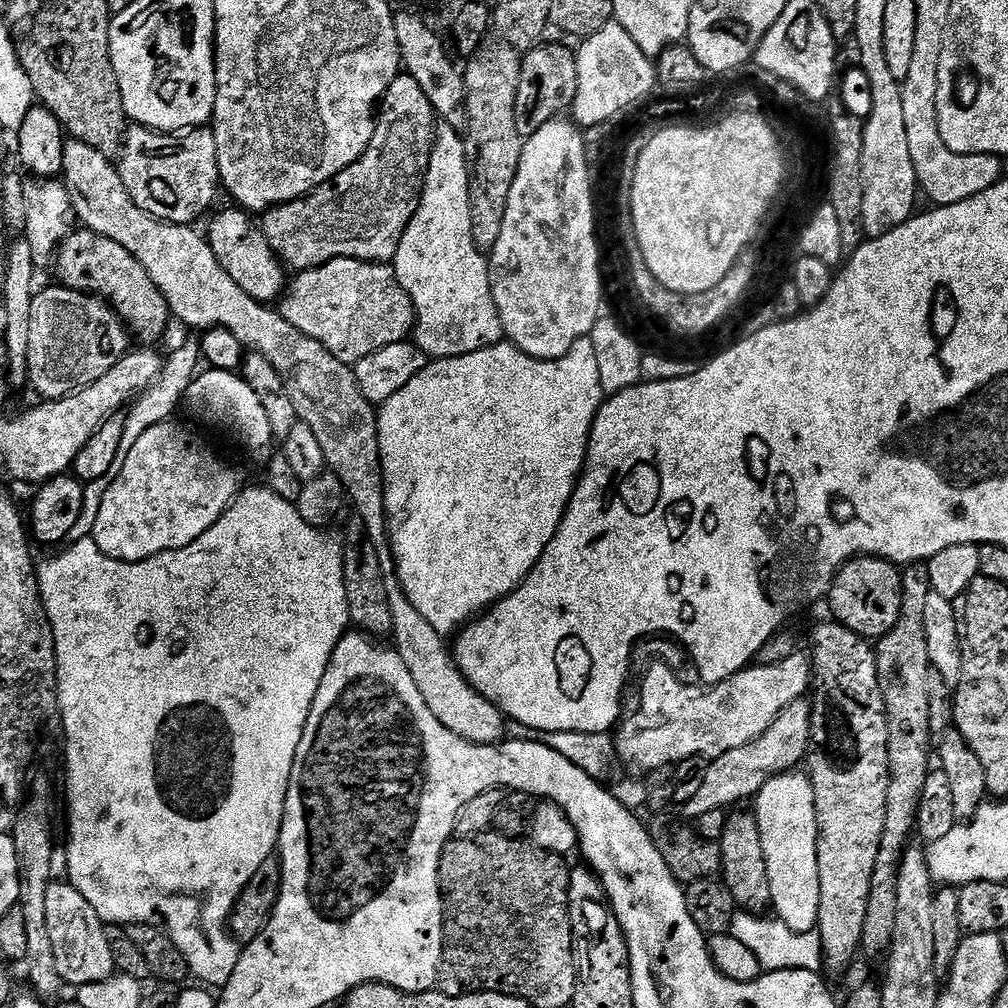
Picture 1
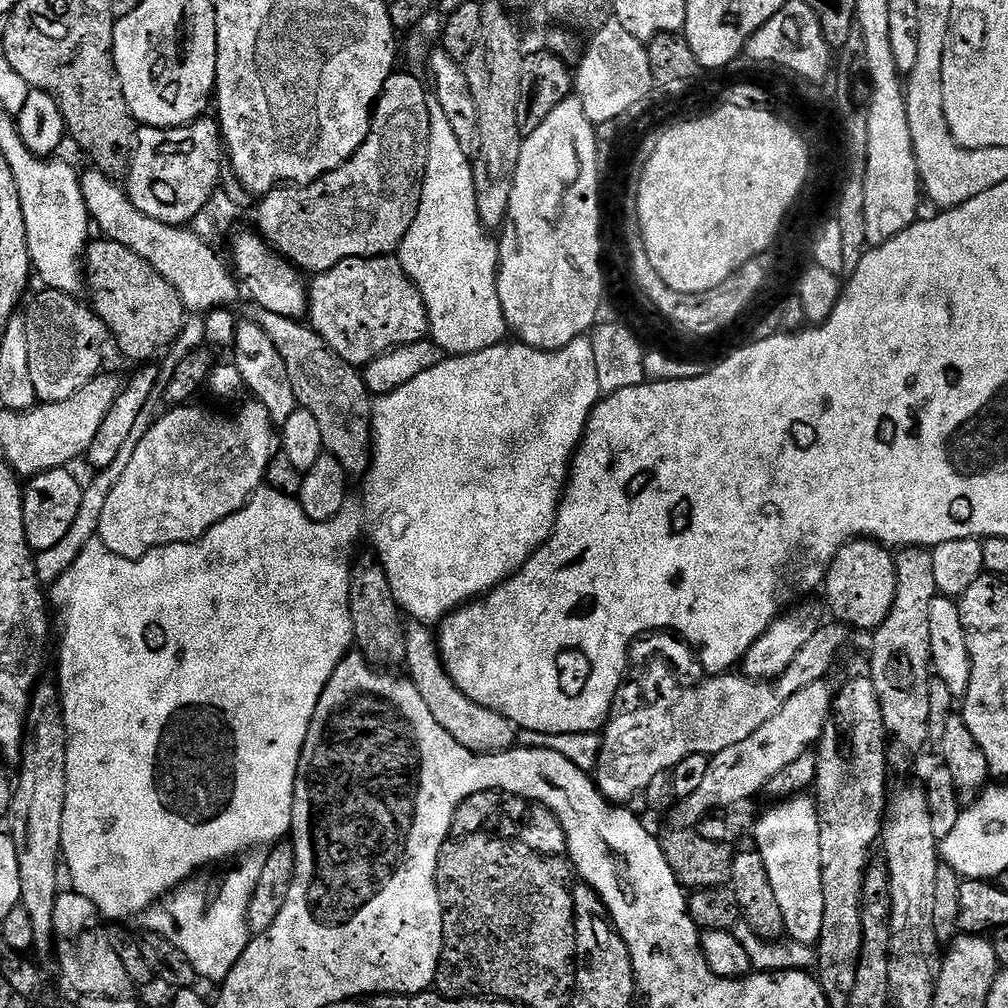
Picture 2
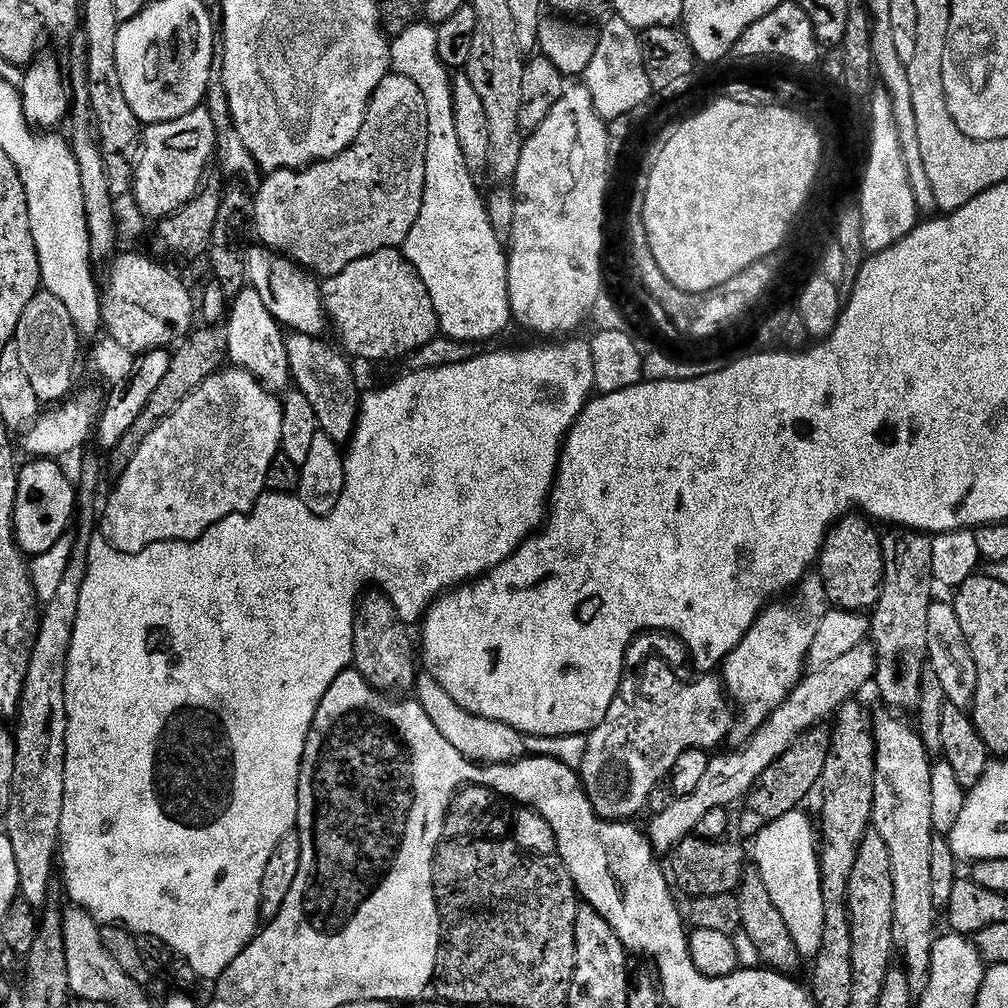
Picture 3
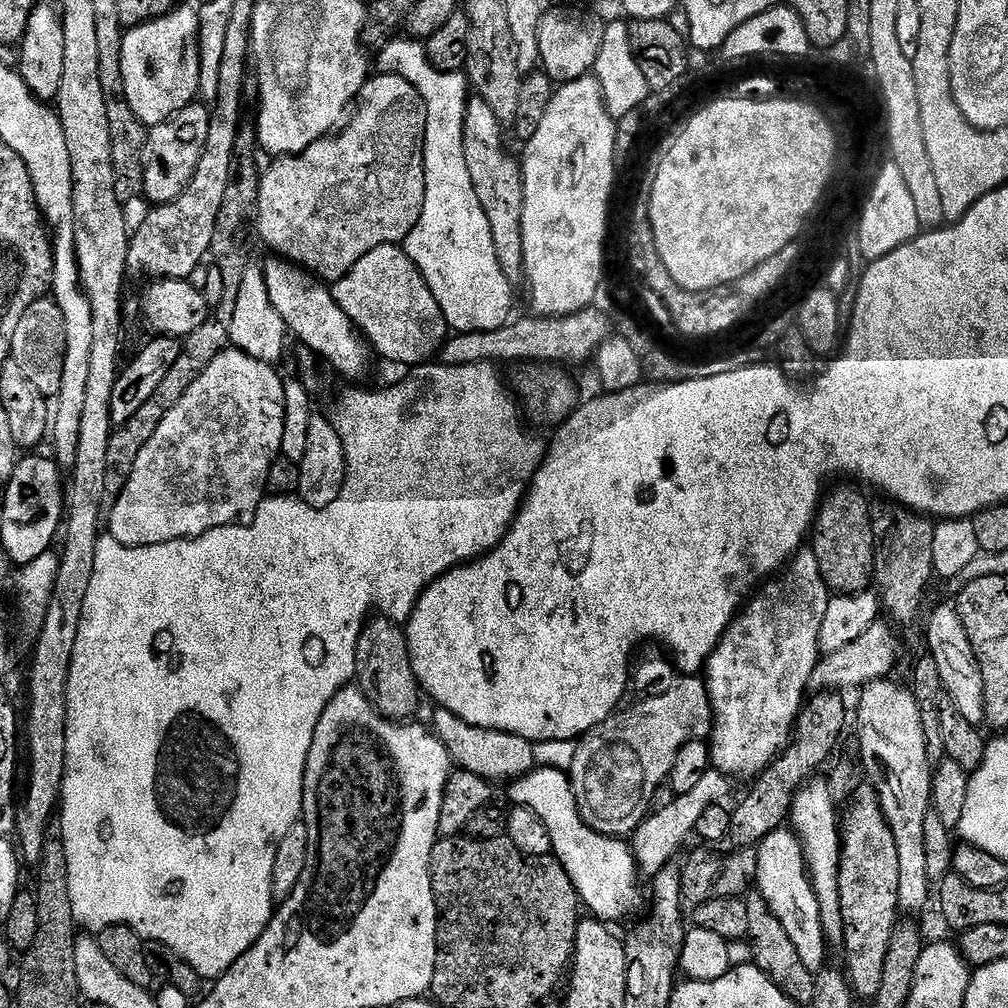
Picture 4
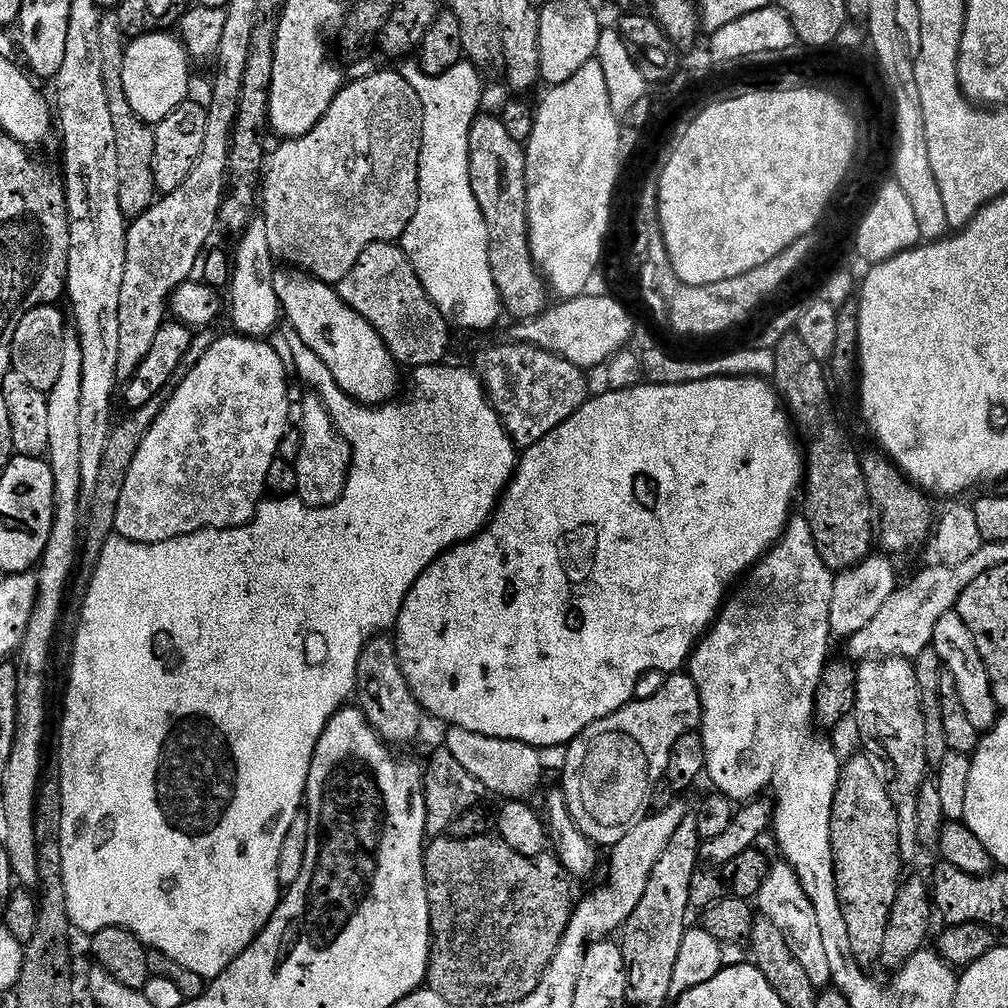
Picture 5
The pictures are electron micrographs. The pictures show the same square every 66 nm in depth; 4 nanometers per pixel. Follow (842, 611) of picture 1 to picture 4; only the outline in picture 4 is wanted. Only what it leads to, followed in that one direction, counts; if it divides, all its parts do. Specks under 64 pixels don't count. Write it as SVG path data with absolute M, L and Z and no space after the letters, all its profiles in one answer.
M836 488L833 492L831 489L820 501L820 511L816 513L816 522L810 533L810 551L818 558L818 570L822 570L822 578L836 594L867 589L876 574L874 508L859 492L861 489L856 488Z

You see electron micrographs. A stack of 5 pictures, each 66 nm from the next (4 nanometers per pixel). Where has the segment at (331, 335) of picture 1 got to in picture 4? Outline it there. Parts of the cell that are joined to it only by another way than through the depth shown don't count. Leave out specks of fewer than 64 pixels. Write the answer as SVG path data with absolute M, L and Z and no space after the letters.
M400 244L370 250L346 275L331 285L332 297L364 337L371 351L392 364L419 366L439 353L450 329L430 286Z

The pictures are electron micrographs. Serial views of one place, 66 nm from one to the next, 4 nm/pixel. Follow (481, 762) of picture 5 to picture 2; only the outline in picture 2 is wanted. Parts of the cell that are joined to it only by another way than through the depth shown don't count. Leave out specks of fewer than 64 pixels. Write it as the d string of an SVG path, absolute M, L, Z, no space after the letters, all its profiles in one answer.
M415 622L409 623L404 633L406 634L406 658L403 667L408 668L407 679L411 680L418 694L422 694L422 702L426 702L430 714L434 714L438 726L442 726L442 730L446 730L446 734L450 734L454 742L466 746L466 750L471 752L509 751L518 740L516 725L502 718L502 714L470 702L470 698L466 698L466 694L462 694L458 686L454 686L450 674L440 661L437 633L431 627Z

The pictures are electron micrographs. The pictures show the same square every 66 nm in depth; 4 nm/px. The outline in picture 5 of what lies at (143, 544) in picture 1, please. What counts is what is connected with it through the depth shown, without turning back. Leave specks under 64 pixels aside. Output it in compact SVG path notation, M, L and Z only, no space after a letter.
M231 334L216 340L204 352L204 357L188 372L188 377L175 385L176 393L163 405L157 420L149 428L149 432L142 439L141 448L134 456L133 466L127 475L122 498L119 499L115 535L123 536L126 540L133 540L139 544L157 544L173 540L186 534L201 532L203 528L240 528L256 516L256 509L261 500L265 499L268 483L266 474L270 474L270 466L279 457L280 443L290 427L290 417L293 415L288 405L290 383L287 376L289 369L286 360L279 356L270 343L263 339L248 339L247 336Z

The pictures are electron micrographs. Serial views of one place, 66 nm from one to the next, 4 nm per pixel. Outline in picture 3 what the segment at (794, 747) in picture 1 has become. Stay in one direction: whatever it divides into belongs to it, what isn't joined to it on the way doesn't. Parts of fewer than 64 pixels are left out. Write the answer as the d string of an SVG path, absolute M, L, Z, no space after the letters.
M865 642L854 646L854 650L850 650L850 654L842 654L842 658L837 658L835 662L830 662L830 666L822 666L822 670L817 672L809 671L807 675L801 679L796 685L796 689L789 692L788 697L782 702L782 706L778 706L770 714L770 718L764 723L760 729L749 737L743 744L739 745L729 756L713 755L710 759L710 767L706 770L702 782L691 794L678 796L674 802L670 802L667 810L662 810L662 814L652 816L650 822L652 825L646 828L648 840L652 843L652 851L657 854L671 854L673 850L679 846L688 836L695 833L696 827L700 819L710 810L718 810L719 808L731 809L732 804L739 805L744 797L748 795L749 790L758 782L758 778L762 778L770 766L774 766L774 762L778 762L778 758L782 758L782 754L786 754L786 750L790 750L790 746L794 746L794 742L804 732L825 723L824 719L835 717L840 711L843 704L849 703L853 699L855 692L860 692L864 687L873 683L876 674L876 650L871 643Z

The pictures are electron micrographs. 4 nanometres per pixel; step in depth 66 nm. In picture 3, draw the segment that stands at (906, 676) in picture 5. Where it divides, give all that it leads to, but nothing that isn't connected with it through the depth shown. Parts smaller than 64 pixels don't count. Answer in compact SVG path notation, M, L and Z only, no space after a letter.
M883 710L884 712L875 713L874 723L872 725L872 735L876 738L876 784L874 786L874 808L872 810L872 819L870 821L871 827L882 838L882 842L886 842L886 850L890 850L890 874L894 874L894 942L896 943L896 950L899 959L902 961L903 967L908 974L908 981L910 982L910 990L913 994L919 994L926 990L926 982L928 981L928 971L930 970L930 954L932 953L932 941L934 939L934 933L936 928L936 916L938 916L938 910L934 906L934 897L932 893L930 874L930 865L932 852L934 846L932 845L933 830L930 818L932 817L932 795L930 794L930 774L932 773L933 761L928 755L926 746L922 742L919 731L915 727L912 728L904 720L899 720L899 715L893 714L891 711Z

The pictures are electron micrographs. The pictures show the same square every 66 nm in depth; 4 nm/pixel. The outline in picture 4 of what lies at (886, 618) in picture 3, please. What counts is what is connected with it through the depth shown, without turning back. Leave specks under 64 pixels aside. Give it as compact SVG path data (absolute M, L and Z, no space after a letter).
M884 502L888 504L876 504L872 513L872 525L874 526L874 538L876 539L876 574L874 577L875 583L880 583L878 587L879 595L882 597L882 608L886 613L887 619L892 621L895 625L899 624L912 624L916 620L916 615L920 612L920 607L924 604L924 591L928 588L928 583L934 580L934 530L936 524L933 523L929 517L919 513L913 512L911 508L905 508L903 504L895 502Z

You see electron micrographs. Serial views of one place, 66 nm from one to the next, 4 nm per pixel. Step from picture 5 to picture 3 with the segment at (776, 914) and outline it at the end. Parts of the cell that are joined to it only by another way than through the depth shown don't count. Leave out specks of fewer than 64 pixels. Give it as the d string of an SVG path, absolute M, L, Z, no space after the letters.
M804 810L791 812L786 814L786 818L778 818L778 822L770 822L770 826L757 834L751 844L756 855L754 866L762 874L762 882L766 882L766 890L770 890L774 906L778 906L782 919L786 921L790 938L794 938L794 946L798 946L798 954L802 958L816 957L822 950L822 926L826 922L826 914L822 902L818 832L814 820Z

